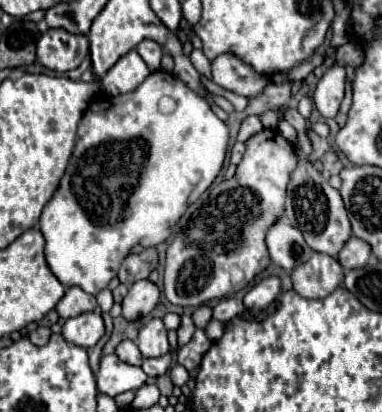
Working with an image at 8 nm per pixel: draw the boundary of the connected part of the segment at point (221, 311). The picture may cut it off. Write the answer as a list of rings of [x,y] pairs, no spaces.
[[[224,297],[218,301],[218,305],[212,309],[212,319],[216,321],[230,321],[234,319],[236,315],[240,315],[244,311],[244,303],[242,299],[236,299],[236,297]]]

